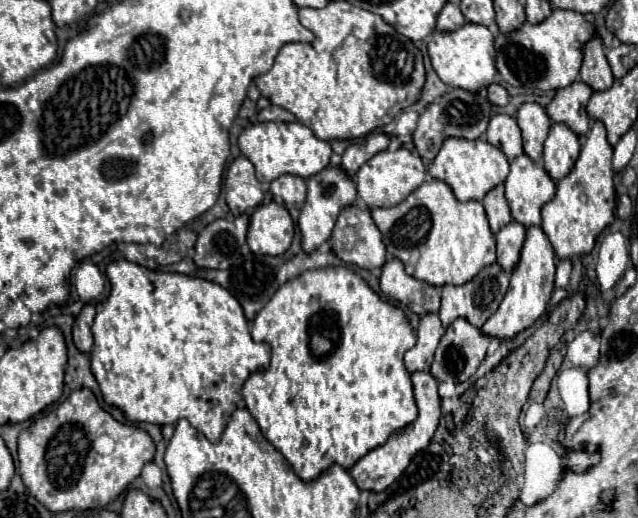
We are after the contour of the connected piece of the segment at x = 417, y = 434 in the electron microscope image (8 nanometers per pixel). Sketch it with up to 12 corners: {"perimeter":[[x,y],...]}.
{"perimeter":[[411,375],[419,417],[351,469],[359,489],[387,489],[441,419],[437,379]]}

